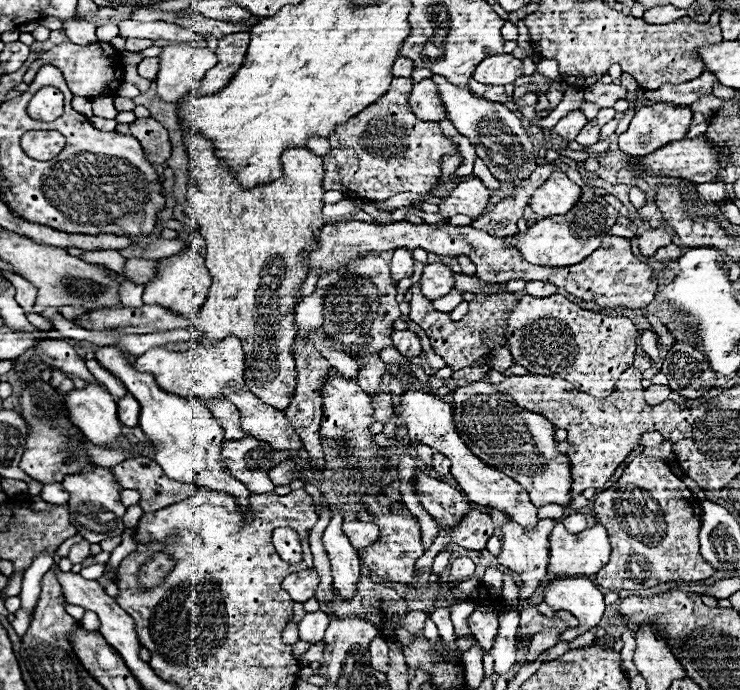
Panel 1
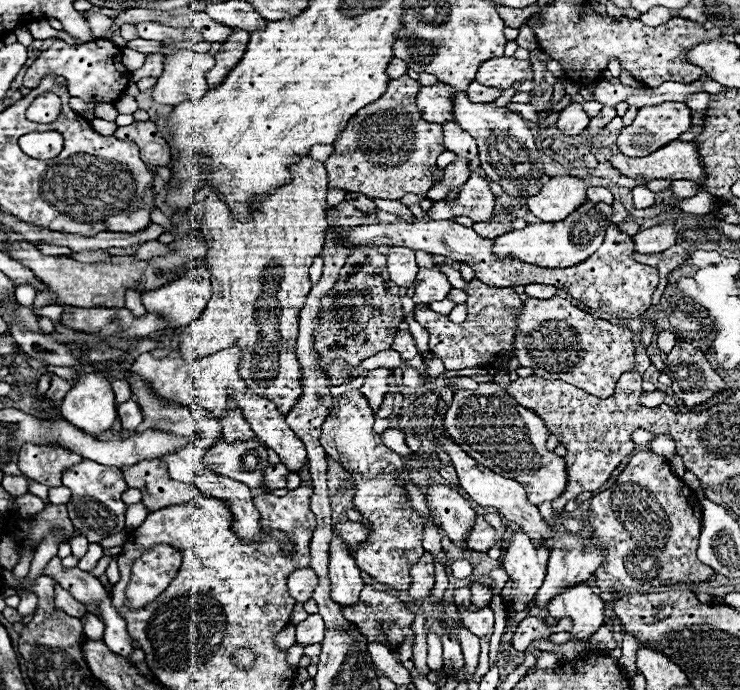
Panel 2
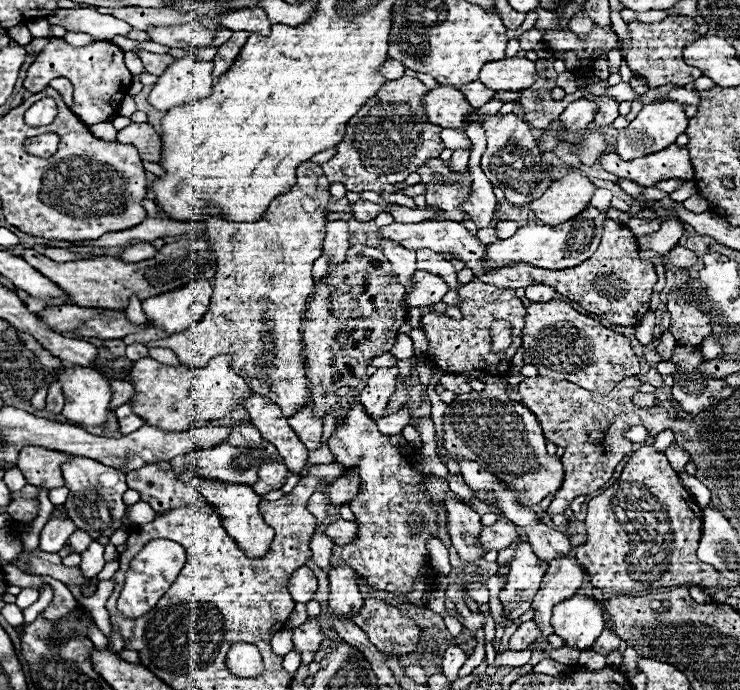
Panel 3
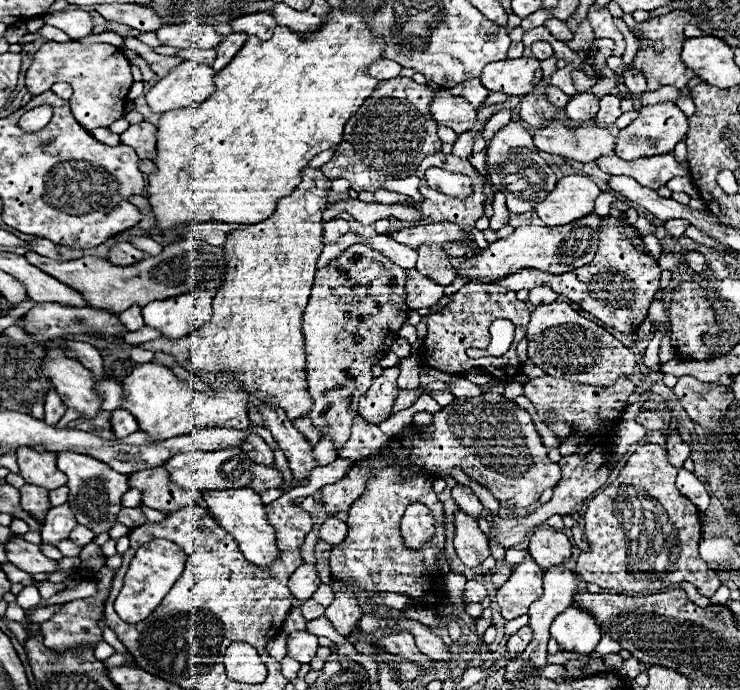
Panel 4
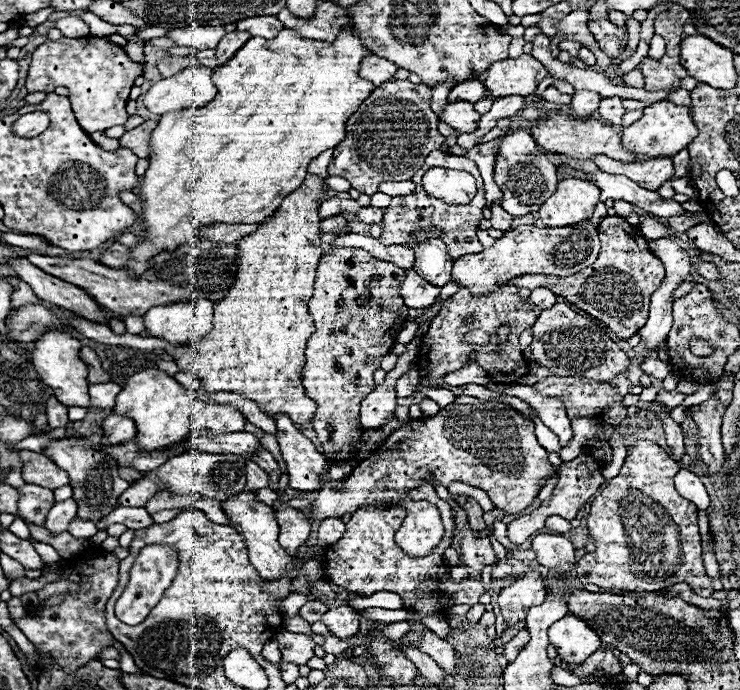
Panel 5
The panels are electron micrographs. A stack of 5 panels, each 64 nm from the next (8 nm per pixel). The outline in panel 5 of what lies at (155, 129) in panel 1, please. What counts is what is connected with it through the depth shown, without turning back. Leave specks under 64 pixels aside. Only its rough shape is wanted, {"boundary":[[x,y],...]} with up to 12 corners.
{"boundary":[[154,120],[126,132],[118,142],[138,158],[148,158]]}

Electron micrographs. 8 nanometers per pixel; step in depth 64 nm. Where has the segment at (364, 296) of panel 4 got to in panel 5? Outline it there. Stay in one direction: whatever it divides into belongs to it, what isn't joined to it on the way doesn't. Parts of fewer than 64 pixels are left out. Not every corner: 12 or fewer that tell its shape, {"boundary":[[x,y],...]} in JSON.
{"boundary":[[324,248],[300,378],[332,462],[408,308],[404,270]]}

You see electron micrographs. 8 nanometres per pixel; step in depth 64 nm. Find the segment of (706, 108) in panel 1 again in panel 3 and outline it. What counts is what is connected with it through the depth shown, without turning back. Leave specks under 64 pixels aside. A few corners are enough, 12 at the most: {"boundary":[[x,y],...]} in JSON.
{"boundary":[[674,88],[672,100],[680,104],[700,102],[696,90]]}

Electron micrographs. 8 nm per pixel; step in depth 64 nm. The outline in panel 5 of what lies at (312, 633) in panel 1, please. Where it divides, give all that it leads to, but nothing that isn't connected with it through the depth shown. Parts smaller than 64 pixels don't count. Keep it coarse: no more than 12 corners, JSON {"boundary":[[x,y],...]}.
{"boundary":[[280,632],[282,662],[306,664],[314,656],[314,640],[306,634]]}

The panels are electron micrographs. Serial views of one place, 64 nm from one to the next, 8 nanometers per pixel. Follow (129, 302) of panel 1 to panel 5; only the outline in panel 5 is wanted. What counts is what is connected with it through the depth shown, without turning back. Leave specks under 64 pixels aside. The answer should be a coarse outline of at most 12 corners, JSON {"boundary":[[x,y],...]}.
{"boundary":[[124,316],[126,332],[140,334],[144,322],[140,316]]}

